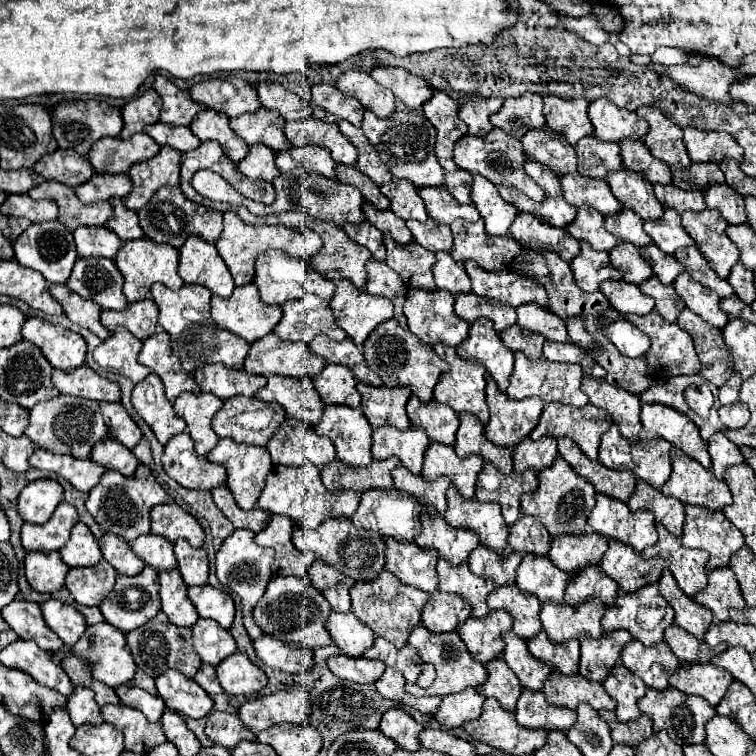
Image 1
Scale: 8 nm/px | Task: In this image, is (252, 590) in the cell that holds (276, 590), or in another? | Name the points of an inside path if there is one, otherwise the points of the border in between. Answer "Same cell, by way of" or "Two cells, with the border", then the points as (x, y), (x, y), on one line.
Two cells, with the border (264, 634), (263, 630), (255, 623), (253, 609), (265, 594), (272, 576)

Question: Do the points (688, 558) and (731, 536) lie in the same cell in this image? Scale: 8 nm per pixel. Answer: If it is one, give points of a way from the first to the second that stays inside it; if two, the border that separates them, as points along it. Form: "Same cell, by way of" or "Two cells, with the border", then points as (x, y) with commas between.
Two cells, with the border (680, 538), (682, 544), (685, 547), (708, 551), (709, 561), (707, 561), (706, 564), (707, 570)

